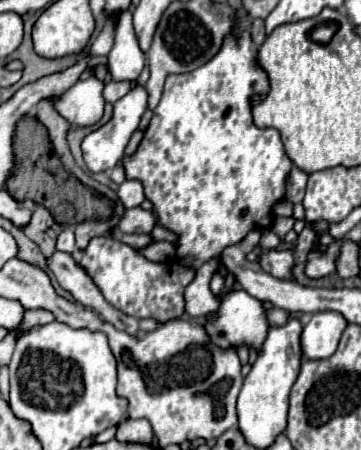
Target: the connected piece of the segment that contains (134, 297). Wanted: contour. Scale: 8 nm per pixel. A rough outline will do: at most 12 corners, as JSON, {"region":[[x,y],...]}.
{"region":[[111,236],[79,266],[113,308],[167,322],[195,270],[151,262]]}

